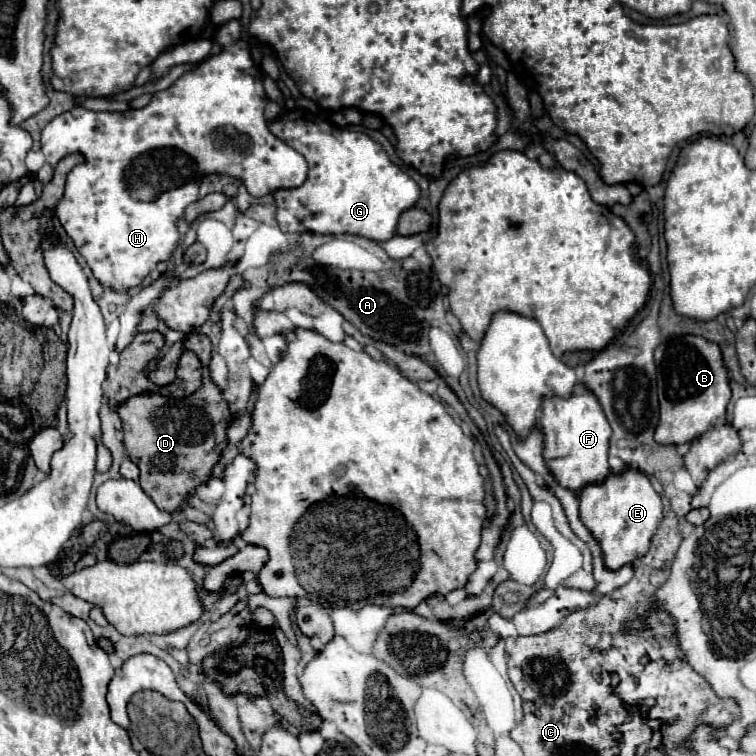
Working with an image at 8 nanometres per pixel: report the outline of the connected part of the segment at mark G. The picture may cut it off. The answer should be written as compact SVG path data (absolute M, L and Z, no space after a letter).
M303 109L285 111L269 123L269 129L299 151L309 165L307 179L301 187L275 191L277 223L283 231L351 233L373 241L387 241L395 235L401 211L413 207L419 199L417 183L387 157L377 141L363 133L333 127Z

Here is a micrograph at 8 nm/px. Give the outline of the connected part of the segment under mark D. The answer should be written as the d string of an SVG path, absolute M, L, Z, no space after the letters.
M199 331L187 333L155 363L147 377L157 385L167 385L167 373L175 373L183 351L193 351L203 367L203 383L193 395L185 399L169 399L159 393L141 393L119 405L119 417L123 421L121 431L125 435L123 443L129 459L141 469L139 483L157 507L169 513L175 513L185 499L195 495L199 485L209 481L211 469L227 445L227 429L231 423L229 405L207 371L211 359L211 341L207 335Z

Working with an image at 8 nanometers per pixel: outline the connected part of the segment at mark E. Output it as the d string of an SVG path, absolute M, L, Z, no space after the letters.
M629 467L627 471L621 471L621 473L609 473L605 477L605 481L585 485L579 491L579 497L581 497L581 509L579 509L581 521L585 523L585 527L589 527L593 537L601 543L601 549L605 551L605 565L607 567L617 569L617 567L623 567L625 563L633 563L637 555L645 555L645 551L649 549L651 537L663 519L661 497L653 489L653 485L649 483L645 473L641 473L637 467L633 467L633 469Z

